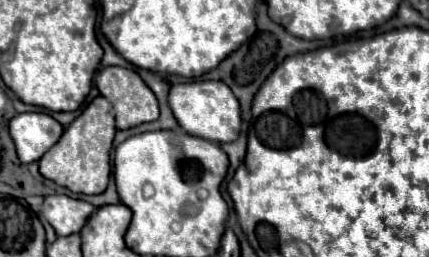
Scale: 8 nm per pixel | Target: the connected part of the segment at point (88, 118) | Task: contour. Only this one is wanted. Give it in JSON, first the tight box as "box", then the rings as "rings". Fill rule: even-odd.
{"box":[39,96,115,194],"rings":[[[97,96],[89,106],[77,116],[63,132],[61,140],[45,152],[45,156],[39,160],[39,170],[45,178],[57,182],[59,186],[65,186],[69,190],[79,190],[77,194],[101,194],[105,192],[111,176],[111,164],[109,164],[109,152],[115,136],[115,116],[111,102],[103,96]]]}

